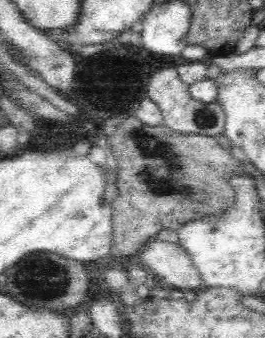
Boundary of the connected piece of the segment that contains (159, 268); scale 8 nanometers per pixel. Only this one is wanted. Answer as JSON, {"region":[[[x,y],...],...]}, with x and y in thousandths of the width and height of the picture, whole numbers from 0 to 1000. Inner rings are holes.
{"region":[[[577,704],[525,749],[525,769],[623,855],[758,858],[758,811],[675,722]]]}

